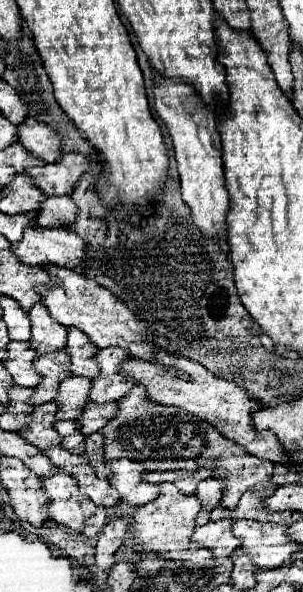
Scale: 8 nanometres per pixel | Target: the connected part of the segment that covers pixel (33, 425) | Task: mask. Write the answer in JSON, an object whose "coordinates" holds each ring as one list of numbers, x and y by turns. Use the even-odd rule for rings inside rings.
{"coordinates":[[55,402,33,406,33,412,27,414,27,418,29,418,27,426,23,430,19,430,17,434,21,438,25,438,29,444,37,446,39,450,49,448,49,446,59,446,61,438,53,428,53,424,57,422,57,418,53,414,55,414]]}

